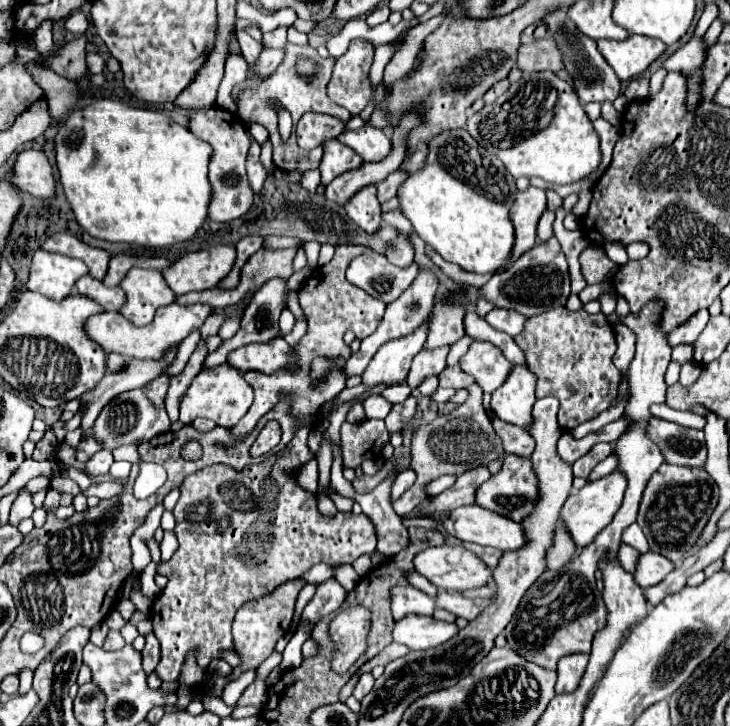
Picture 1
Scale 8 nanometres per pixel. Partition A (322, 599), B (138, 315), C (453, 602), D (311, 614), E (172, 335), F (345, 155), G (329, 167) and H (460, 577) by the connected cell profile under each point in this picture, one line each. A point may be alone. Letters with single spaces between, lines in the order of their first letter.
A D
B
C
E
F G
H

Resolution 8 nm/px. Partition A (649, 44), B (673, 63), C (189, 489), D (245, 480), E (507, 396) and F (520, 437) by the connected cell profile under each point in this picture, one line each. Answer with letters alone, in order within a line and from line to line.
A
B
C D
E
F

